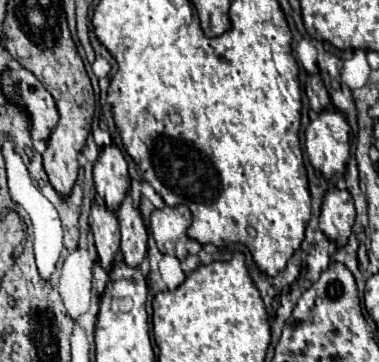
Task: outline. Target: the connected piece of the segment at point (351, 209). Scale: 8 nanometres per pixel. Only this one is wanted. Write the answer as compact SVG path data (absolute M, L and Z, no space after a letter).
M331 188L325 194L321 206L321 218L319 218L321 232L341 248L349 240L353 222L355 222L355 206L349 192Z

